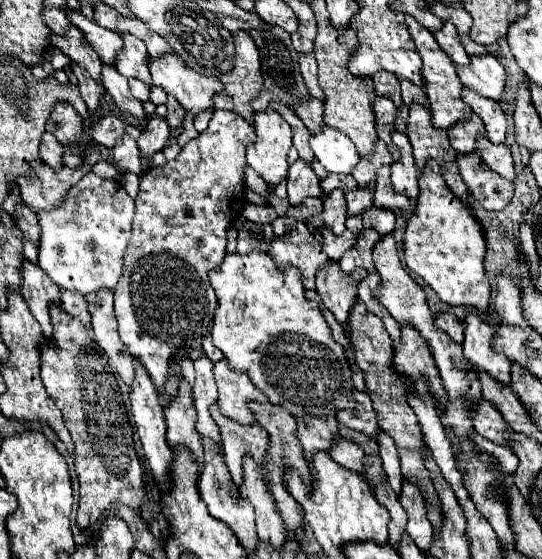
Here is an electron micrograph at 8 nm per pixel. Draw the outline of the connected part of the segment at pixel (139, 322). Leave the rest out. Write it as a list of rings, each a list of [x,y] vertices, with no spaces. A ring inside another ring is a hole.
[[[216,110],[206,132],[190,140],[176,160],[150,168],[140,178],[132,236],[124,256],[124,272],[114,290],[114,302],[120,338],[126,344],[130,356],[146,368],[158,392],[164,390],[174,358],[186,346],[198,344],[212,330],[218,298],[210,286],[208,276],[210,270],[216,270],[222,264],[226,256],[228,226],[240,216],[246,204],[246,146],[254,140],[254,128],[244,122],[244,118],[230,110]]]

